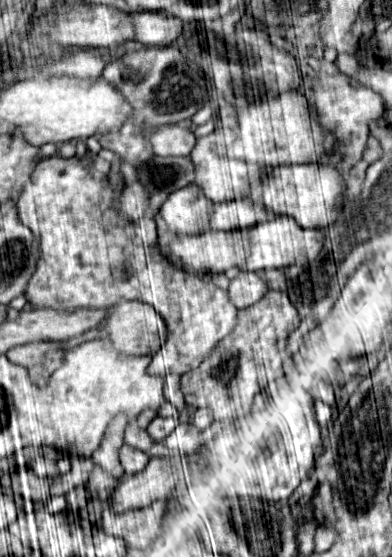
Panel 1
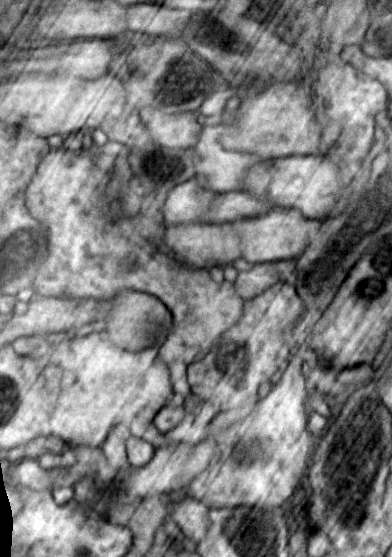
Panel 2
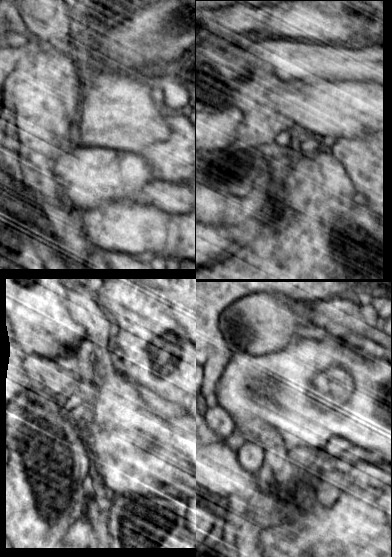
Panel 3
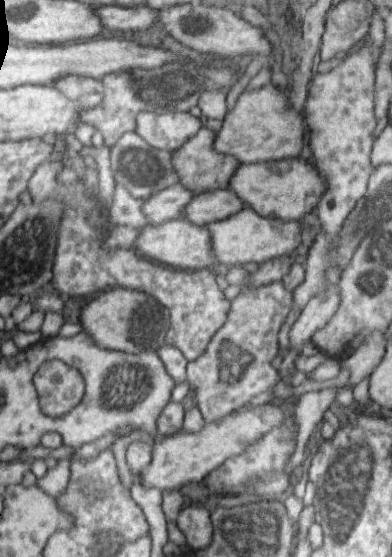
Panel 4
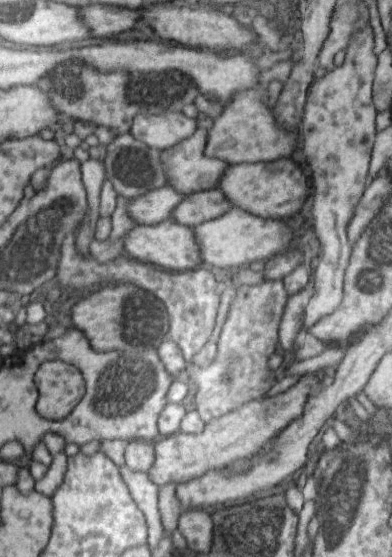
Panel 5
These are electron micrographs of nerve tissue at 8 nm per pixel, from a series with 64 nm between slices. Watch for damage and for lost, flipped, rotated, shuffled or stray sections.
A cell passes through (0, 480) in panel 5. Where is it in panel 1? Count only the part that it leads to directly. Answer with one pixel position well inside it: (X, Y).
(35, 489)

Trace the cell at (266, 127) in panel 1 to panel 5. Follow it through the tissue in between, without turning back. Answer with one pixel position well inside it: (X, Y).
(246, 132)

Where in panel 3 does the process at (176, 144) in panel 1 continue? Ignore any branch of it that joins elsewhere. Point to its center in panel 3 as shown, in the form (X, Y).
(213, 130)

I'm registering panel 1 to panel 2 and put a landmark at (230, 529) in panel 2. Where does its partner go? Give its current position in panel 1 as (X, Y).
(236, 520)

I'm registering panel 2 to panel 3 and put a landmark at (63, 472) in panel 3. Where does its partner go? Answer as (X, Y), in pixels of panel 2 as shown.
(334, 481)

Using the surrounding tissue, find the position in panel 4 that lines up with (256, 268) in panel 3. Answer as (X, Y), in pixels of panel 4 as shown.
(125, 268)

